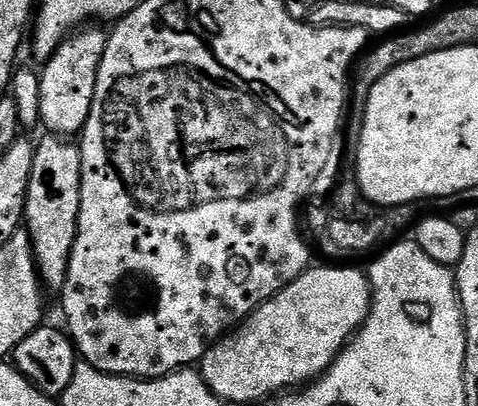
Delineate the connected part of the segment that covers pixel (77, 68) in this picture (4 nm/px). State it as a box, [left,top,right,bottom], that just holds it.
[41,30,107,137]

